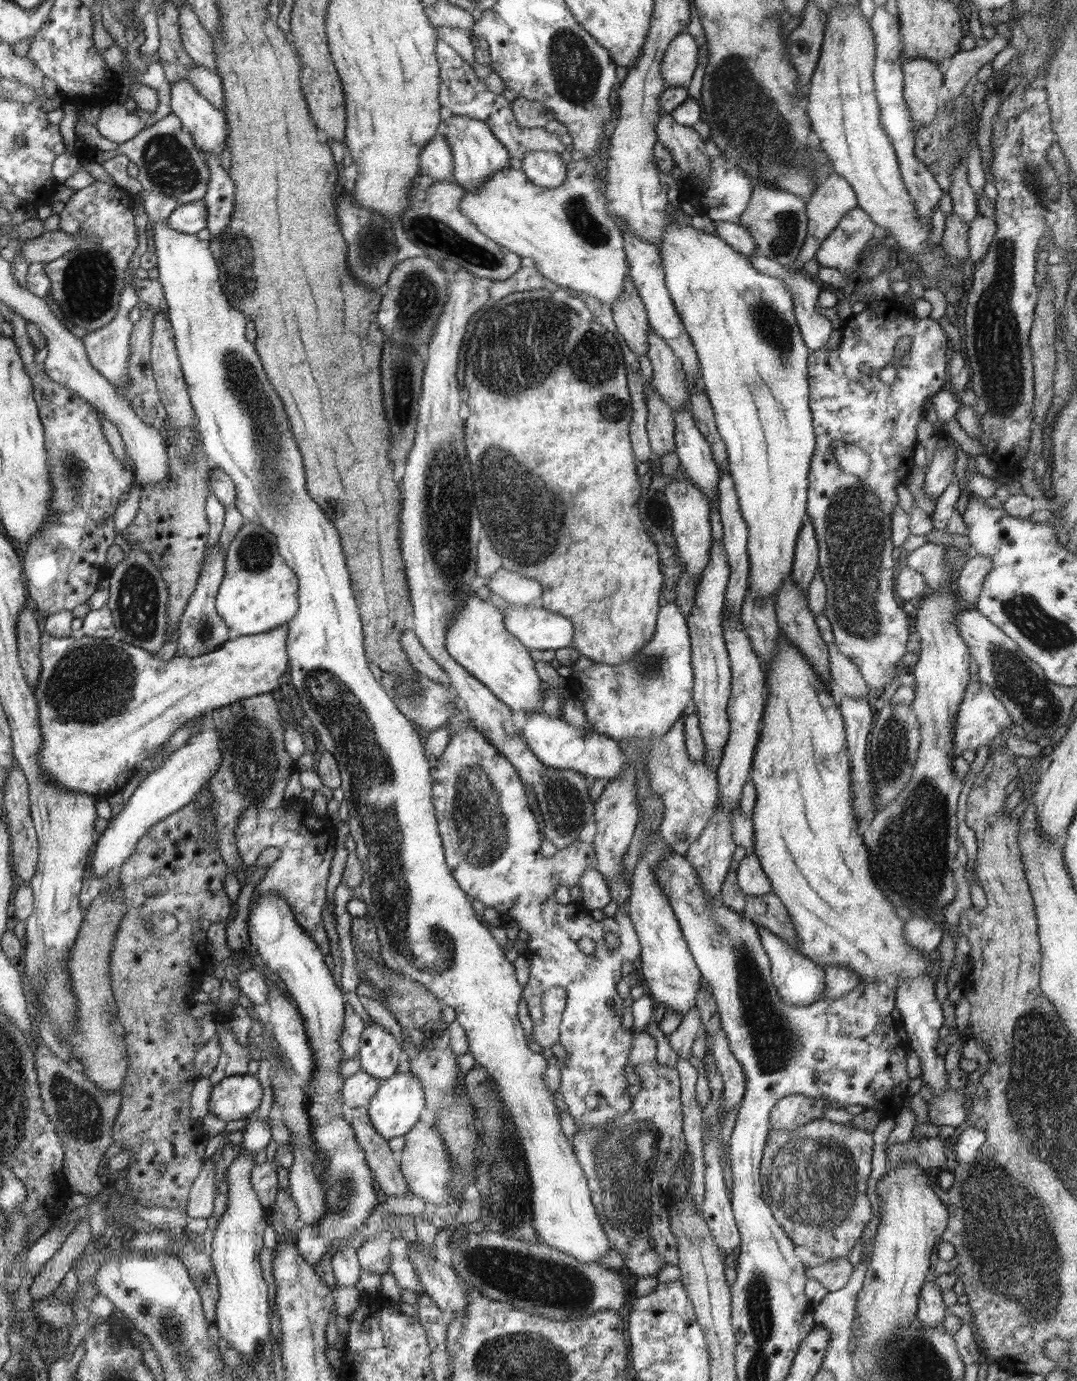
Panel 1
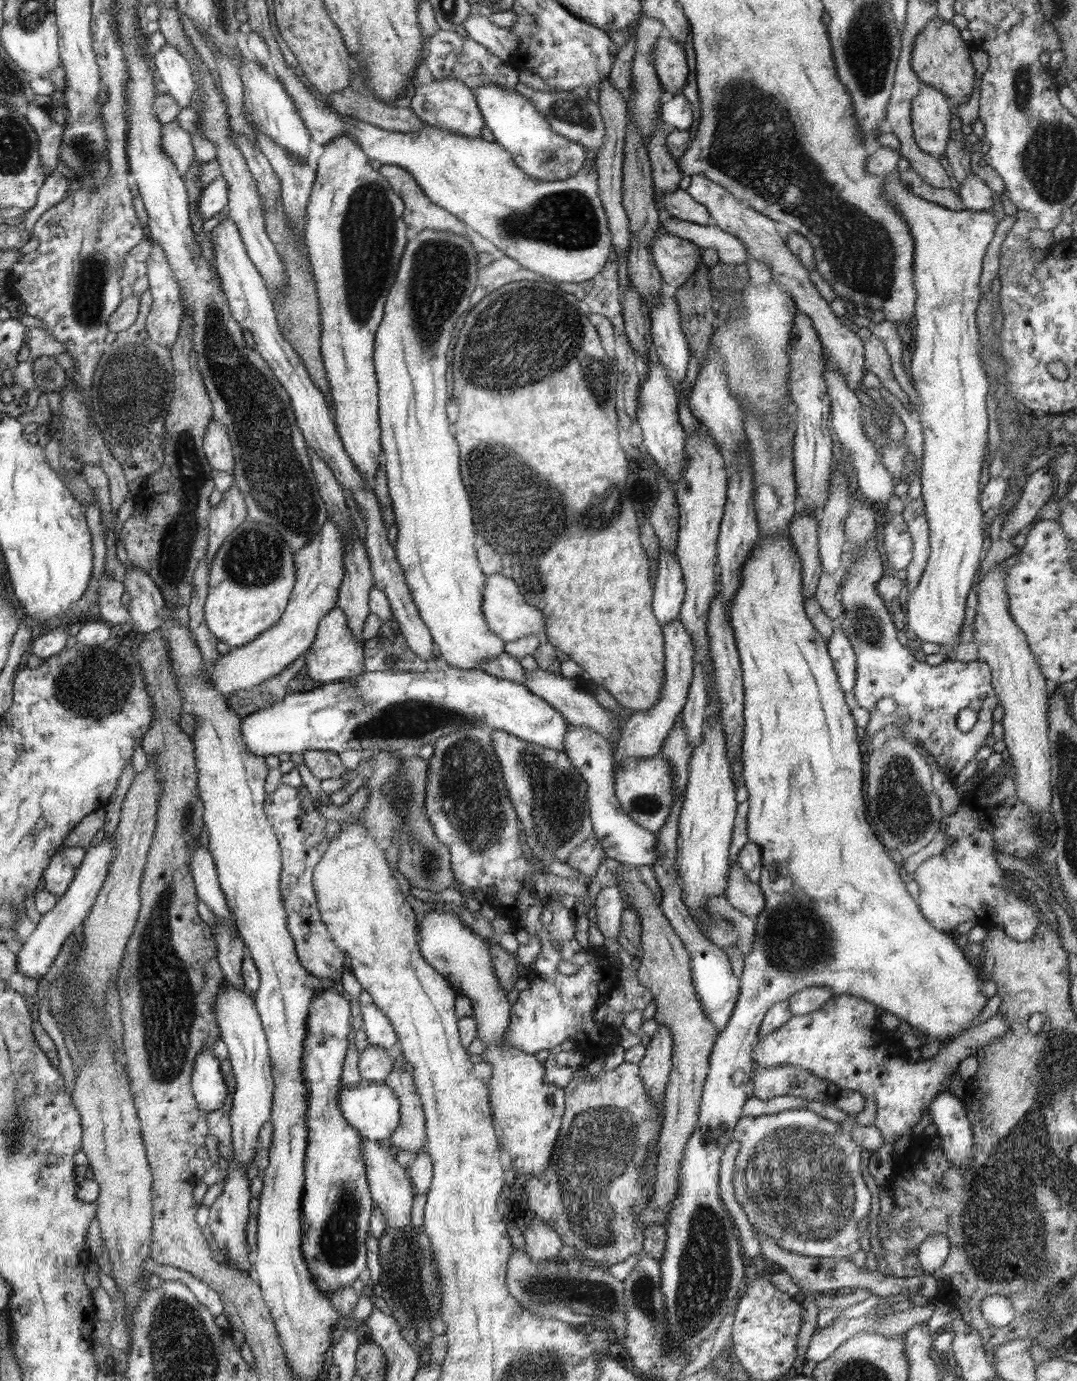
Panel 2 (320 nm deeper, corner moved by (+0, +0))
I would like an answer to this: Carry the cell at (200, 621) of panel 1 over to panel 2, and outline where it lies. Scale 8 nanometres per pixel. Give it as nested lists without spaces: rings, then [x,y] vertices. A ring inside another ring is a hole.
[[[234,483],[226,492],[220,504],[213,507],[209,517],[209,547],[207,548],[206,566],[210,570],[210,564],[224,544],[224,540],[238,529],[248,518],[244,493]]]

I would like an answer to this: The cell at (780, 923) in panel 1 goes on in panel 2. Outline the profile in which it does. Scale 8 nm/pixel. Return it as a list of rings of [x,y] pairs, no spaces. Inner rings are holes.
[[[738,860],[729,867],[726,900],[742,914],[755,918],[762,912],[765,896],[758,883],[752,882],[742,870]]]

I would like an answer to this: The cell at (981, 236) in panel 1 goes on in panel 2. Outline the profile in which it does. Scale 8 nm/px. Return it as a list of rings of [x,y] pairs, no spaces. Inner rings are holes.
[[[970,171],[959,186],[958,194],[968,210],[989,211],[994,204],[993,192],[976,172]]]

